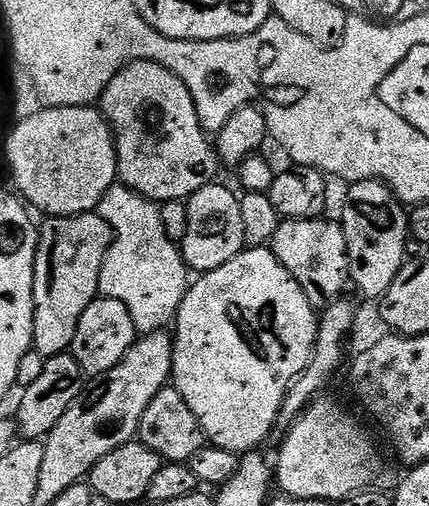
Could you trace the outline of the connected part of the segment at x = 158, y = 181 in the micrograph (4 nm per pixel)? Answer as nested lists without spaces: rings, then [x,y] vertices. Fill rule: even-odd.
[[[141,59],[128,63],[104,90],[102,110],[104,118],[112,126],[112,136],[116,138],[116,170],[123,186],[161,204],[175,199],[186,201],[195,191],[217,178],[218,160],[213,140],[198,121],[190,89],[186,89],[186,85],[182,85],[182,81],[174,77],[170,69]]]

